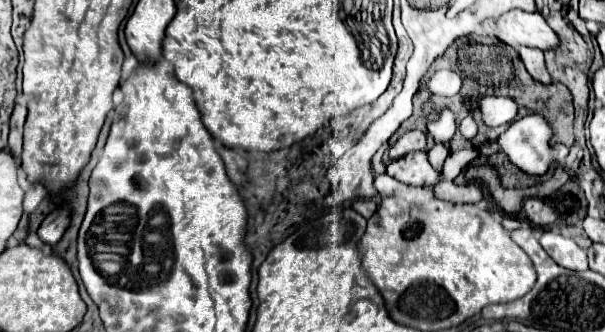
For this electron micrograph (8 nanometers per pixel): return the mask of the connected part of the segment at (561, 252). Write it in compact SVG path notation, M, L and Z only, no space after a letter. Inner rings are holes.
M547 230L541 236L541 246L559 266L569 270L587 270L587 254L571 238Z

